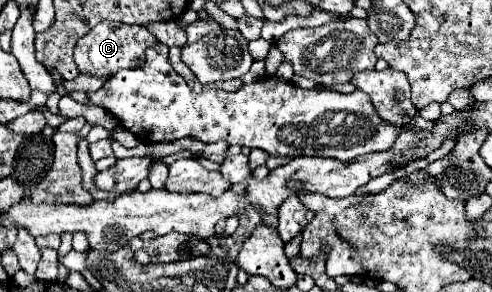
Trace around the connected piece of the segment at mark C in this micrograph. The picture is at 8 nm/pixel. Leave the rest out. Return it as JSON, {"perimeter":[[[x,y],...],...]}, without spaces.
{"perimeter":[[[99,22],[89,34],[85,34],[75,46],[75,64],[81,74],[109,78],[123,68],[139,68],[145,62],[145,50],[156,44],[155,36],[143,26],[129,26],[119,22]]]}

